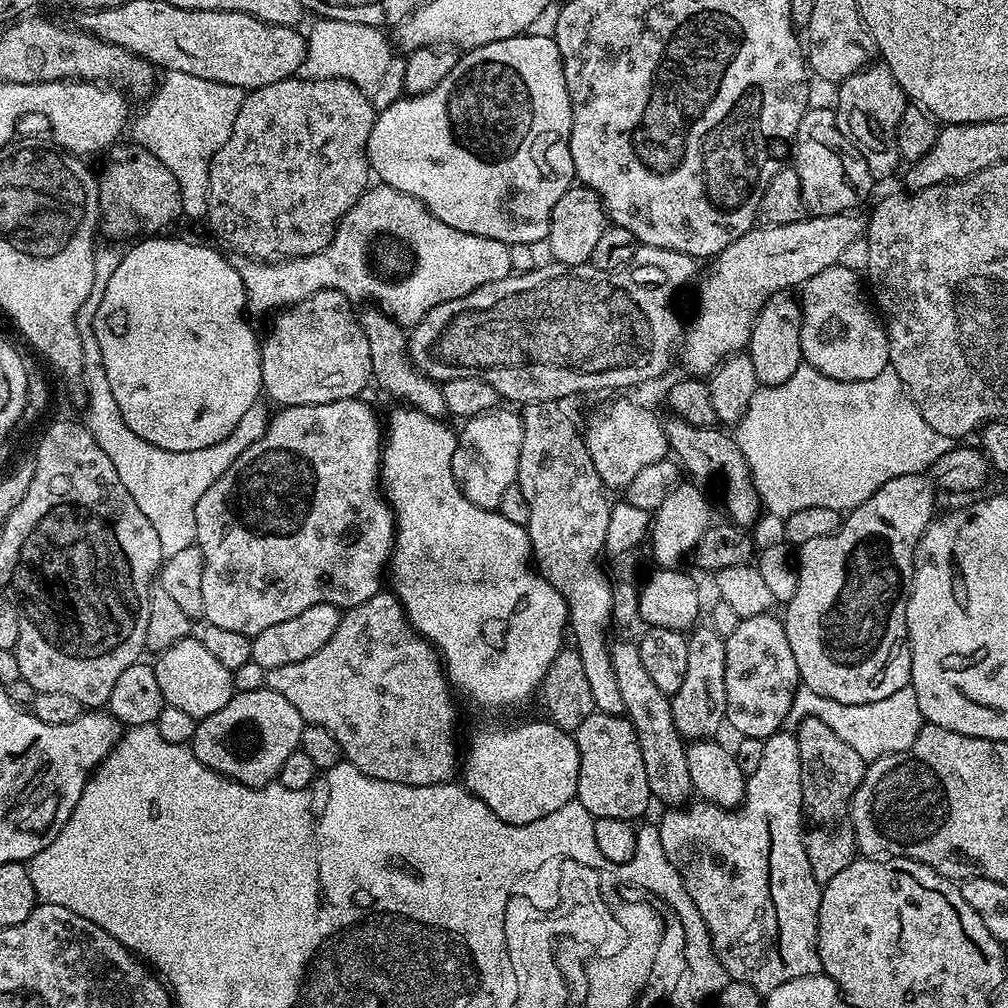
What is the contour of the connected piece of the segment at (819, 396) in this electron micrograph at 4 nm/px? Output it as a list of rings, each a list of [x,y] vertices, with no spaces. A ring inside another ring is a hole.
[[[802,362],[798,366],[798,370],[794,370],[794,374],[790,374],[790,378],[786,378],[786,382],[769,388],[757,387],[754,398],[750,398],[750,406],[746,406],[746,414],[740,419],[740,423],[735,425],[734,435],[746,458],[746,466],[750,466],[750,474],[760,495],[761,505],[768,514],[781,517],[794,514],[794,510],[806,510],[806,506],[830,506],[841,513],[854,509],[862,502],[866,502],[866,498],[870,498],[870,494],[874,494],[874,490],[878,490],[890,478],[931,469],[939,456],[946,455],[954,447],[953,437],[938,434],[938,430],[934,430],[934,426],[930,426],[930,422],[926,422],[926,418],[922,418],[918,406],[914,406],[914,402],[908,397],[907,390],[902,386],[898,374],[891,366],[884,368],[882,374],[869,380],[835,380]]]

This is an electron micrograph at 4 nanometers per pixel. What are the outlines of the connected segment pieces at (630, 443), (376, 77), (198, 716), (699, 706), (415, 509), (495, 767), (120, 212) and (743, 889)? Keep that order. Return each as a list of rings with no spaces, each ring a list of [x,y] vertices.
[[[612,400],[600,408],[600,413],[592,420],[588,432],[583,433],[584,444],[590,450],[590,458],[594,462],[594,470],[602,478],[605,489],[624,490],[638,472],[647,464],[656,463],[669,455],[668,439],[664,433],[664,426],[661,417],[656,417],[644,404],[635,404],[632,400]]]
[[[320,18],[308,30],[305,73],[311,79],[346,80],[358,86],[369,96],[374,94],[383,81],[385,71],[394,55],[391,41],[381,29],[364,23],[342,22]]]
[[[189,634],[182,642],[174,642],[174,646],[159,653],[154,667],[165,705],[169,709],[177,708],[184,716],[193,716],[193,721],[205,720],[210,714],[222,710],[234,695],[234,673],[222,666],[222,662],[218,662],[195,635]]]
[[[698,626],[688,636],[686,654],[686,678],[670,699],[674,726],[678,726],[685,741],[695,742],[715,737],[725,723],[726,708],[726,654],[725,639],[711,626]]]
[[[396,406],[388,420],[386,416],[380,482],[396,521],[390,590],[400,599],[412,629],[439,652],[449,685],[480,708],[508,708],[539,689],[550,662],[565,647],[568,604],[530,563],[525,525],[502,518],[498,510],[470,502],[461,492],[452,475],[457,433],[444,423],[443,419],[404,406]]]
[[[528,720],[525,724],[512,724],[509,728],[484,728],[474,733],[468,744],[468,761],[462,764],[463,787],[486,802],[486,806],[498,814],[502,823],[538,822],[538,818],[554,814],[554,810],[562,810],[562,806],[575,797],[580,759],[573,733],[563,732],[551,722],[541,720]]]
[[[117,142],[107,149],[108,161],[104,169],[99,169],[98,179],[100,181],[100,218],[102,232],[108,236],[136,236],[141,235],[140,228],[144,234],[156,234],[159,228],[164,228],[177,215],[182,212],[182,194],[174,174],[150,150],[138,146],[134,142]]]
[[[776,731],[771,737],[764,740],[762,763],[758,765],[758,770],[754,770],[752,776],[747,777],[744,786],[744,800],[739,808],[729,810],[707,802],[692,802],[687,806],[669,807],[665,811],[668,813],[658,821],[662,850],[666,850],[666,858],[672,863],[674,870],[678,870],[678,874],[686,886],[686,894],[690,894],[690,898],[694,898],[694,906],[698,906],[698,911],[701,912],[702,919],[706,922],[706,930],[710,930],[710,942],[714,946],[714,954],[718,954],[718,962],[722,962],[722,966],[728,971],[732,980],[742,982],[761,994],[767,994],[770,990],[782,986],[782,982],[790,982],[794,978],[815,976],[821,971],[816,939],[818,938],[818,906],[820,905],[822,885],[814,878],[814,874],[810,870],[810,858],[804,849],[802,762],[798,758],[798,742],[795,735],[791,731],[786,731]]]

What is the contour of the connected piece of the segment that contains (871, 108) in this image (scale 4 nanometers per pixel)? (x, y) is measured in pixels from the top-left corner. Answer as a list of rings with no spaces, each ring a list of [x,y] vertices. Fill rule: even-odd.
[[[873,62],[868,67],[856,72],[850,78],[839,81],[836,92],[837,104],[834,104],[838,130],[862,154],[870,174],[874,178],[888,176],[902,164],[896,131],[898,118],[902,118],[904,109],[910,101],[905,96],[898,78],[883,62]]]

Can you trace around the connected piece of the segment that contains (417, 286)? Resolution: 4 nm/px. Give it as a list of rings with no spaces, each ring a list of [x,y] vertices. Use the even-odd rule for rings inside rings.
[[[377,183],[365,190],[354,206],[350,206],[336,227],[334,238],[325,248],[318,250],[318,254],[277,258],[273,261],[244,258],[239,261],[238,267],[249,313],[276,314],[310,298],[310,294],[329,288],[338,290],[353,302],[368,300],[364,302],[379,308],[399,324],[415,326],[423,316],[430,314],[430,310],[434,310],[434,306],[442,306],[442,302],[462,298],[478,290],[478,286],[486,286],[513,275],[513,249],[503,239],[496,239],[495,235],[479,236],[454,226],[446,226],[446,222],[434,218],[434,214],[430,214],[418,198],[402,190],[394,190],[388,184]]]

